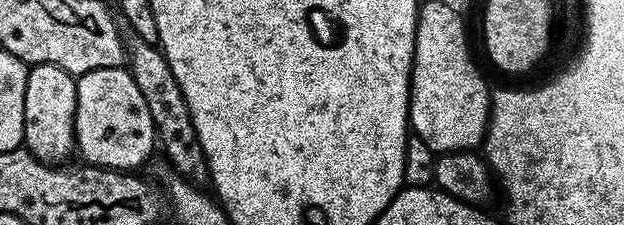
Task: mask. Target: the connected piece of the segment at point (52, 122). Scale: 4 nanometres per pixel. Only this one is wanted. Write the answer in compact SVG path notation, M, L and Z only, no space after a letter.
M53 64L31 66L26 79L26 111L24 112L24 144L38 160L64 163L74 153L76 143L76 82L73 74Z

